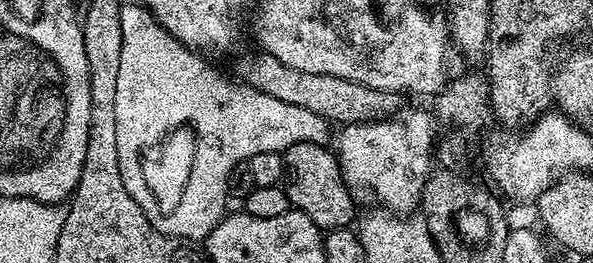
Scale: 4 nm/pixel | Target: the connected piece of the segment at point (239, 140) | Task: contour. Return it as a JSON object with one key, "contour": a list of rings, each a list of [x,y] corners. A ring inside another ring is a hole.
{"contour":[[[151,20],[148,24],[148,50],[146,48],[144,50],[130,50],[128,58],[122,58],[124,64],[124,70],[122,70],[122,94],[117,92],[114,94],[114,122],[118,126],[118,170],[121,171],[123,186],[129,191],[130,198],[133,198],[134,202],[138,202],[138,206],[142,206],[142,210],[148,214],[152,225],[169,238],[174,238],[174,235],[178,234],[180,236],[189,236],[192,240],[203,241],[205,239],[206,233],[216,225],[217,220],[221,219],[222,213],[225,211],[225,209],[223,210],[224,198],[226,199],[229,195],[228,179],[238,164],[247,162],[254,154],[262,154],[263,152],[279,152],[283,154],[290,146],[294,146],[298,142],[324,144],[328,136],[329,125],[318,114],[314,114],[302,106],[290,106],[290,102],[278,102],[278,98],[270,98],[270,94],[262,94],[258,90],[239,82],[233,82],[231,79],[228,81],[226,77],[219,76],[203,59],[207,60],[199,51],[193,51],[184,45],[182,41],[176,40],[162,25],[159,24],[158,27],[154,28]],[[181,138],[186,138],[186,143],[192,147],[193,153],[191,164],[188,164],[187,181],[183,184],[183,193],[179,200],[172,204],[169,209],[163,209],[158,206],[157,199],[154,198],[155,189],[148,183],[147,163],[156,154],[163,153],[164,148],[169,148],[169,146],[179,143]]]}

